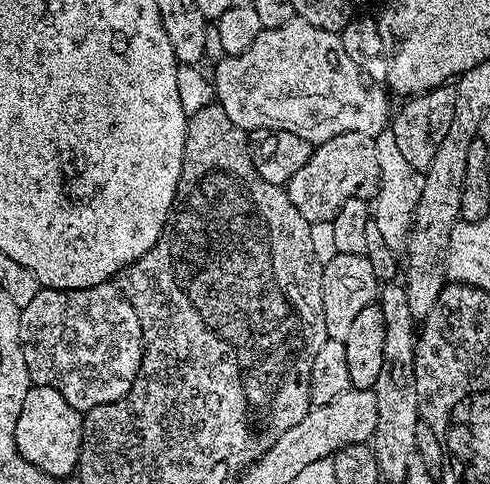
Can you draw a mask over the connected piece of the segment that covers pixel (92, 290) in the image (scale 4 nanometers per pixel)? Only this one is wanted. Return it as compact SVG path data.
M109 280L81 290L50 290L41 288L38 296L20 312L20 329L24 340L24 355L33 383L50 386L62 392L76 410L87 412L102 404L110 404L130 392L138 376L144 355L144 333L138 312L125 298L124 291Z

